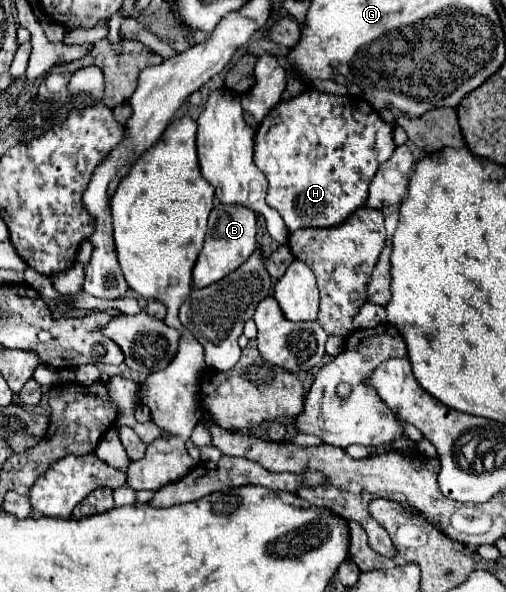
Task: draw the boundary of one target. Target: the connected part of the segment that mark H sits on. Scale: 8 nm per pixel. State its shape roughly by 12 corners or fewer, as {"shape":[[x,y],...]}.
{"shape":[[308,88],[256,128],[266,204],[340,226],[392,156],[370,102]]}

